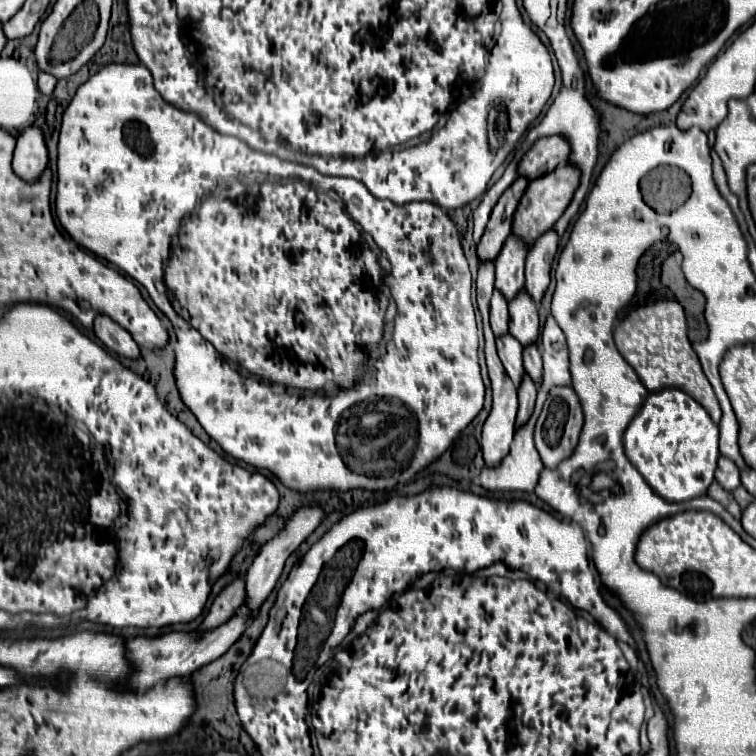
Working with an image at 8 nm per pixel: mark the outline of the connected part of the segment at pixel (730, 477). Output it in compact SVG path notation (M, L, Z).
M720 457L720 459L718 459L716 481L718 481L726 491L734 491L736 487L740 487L740 471L738 471L738 467L734 465L734 461L730 461L728 457Z

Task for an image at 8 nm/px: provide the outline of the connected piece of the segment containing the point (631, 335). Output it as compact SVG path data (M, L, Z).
M658 301L630 311L626 319L614 329L614 341L622 357L636 371L650 393L666 387L678 387L696 399L710 413L714 423L720 423L722 411L718 399L700 367L696 351L692 349L684 309L678 301Z

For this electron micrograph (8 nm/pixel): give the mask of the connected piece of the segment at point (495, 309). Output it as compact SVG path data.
M494 289L492 301L490 301L490 325L494 335L508 333L508 307L506 307L504 295L500 295L498 289Z

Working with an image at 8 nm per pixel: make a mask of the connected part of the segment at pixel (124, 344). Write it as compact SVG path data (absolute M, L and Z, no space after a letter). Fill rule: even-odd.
M98 317L94 321L94 333L96 337L116 355L128 357L128 359L138 359L140 357L140 347L134 343L130 333L126 333L118 323L114 323L108 317Z

